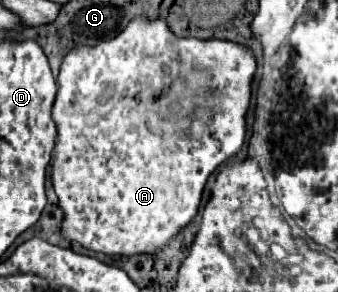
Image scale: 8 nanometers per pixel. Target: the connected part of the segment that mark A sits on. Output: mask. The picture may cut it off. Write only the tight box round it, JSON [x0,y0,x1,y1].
[50,18,256,256]

